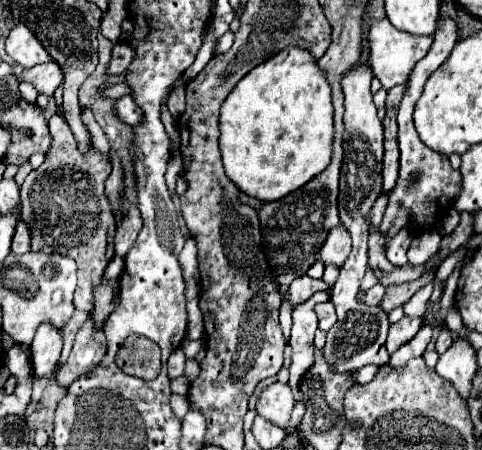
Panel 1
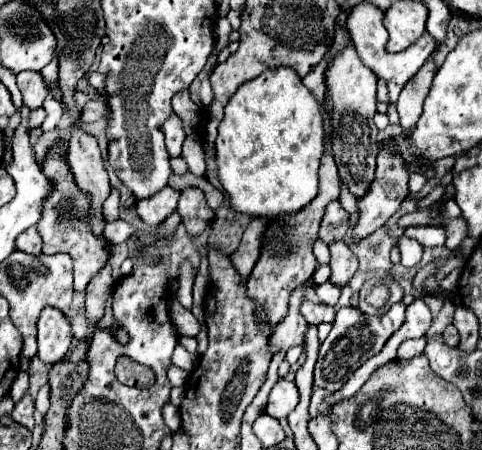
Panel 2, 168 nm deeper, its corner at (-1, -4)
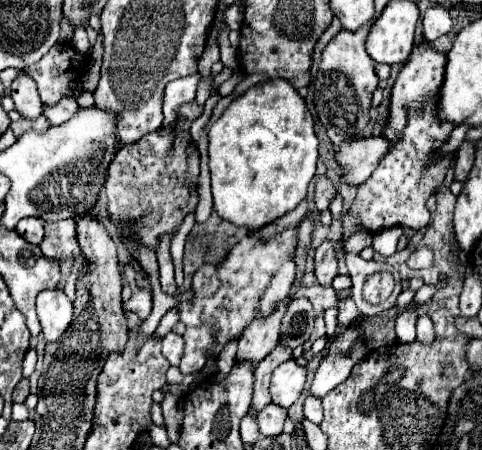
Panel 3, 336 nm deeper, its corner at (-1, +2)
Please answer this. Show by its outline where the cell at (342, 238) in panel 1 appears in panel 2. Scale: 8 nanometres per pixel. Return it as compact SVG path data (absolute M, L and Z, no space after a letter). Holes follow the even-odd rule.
M332 202L326 208L326 214L322 218L320 226L320 240L324 240L328 246L336 240L344 240L348 230L350 230L350 220L348 212L340 206L340 202Z

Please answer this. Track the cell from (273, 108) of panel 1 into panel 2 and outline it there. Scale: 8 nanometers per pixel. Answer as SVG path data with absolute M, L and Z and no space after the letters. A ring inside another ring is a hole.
M290 66L264 70L264 74L240 86L240 90L228 100L224 108L224 118L218 126L216 138L218 178L224 190L230 194L230 206L238 212L266 218L304 208L318 194L318 166L324 150L322 140L322 106Z

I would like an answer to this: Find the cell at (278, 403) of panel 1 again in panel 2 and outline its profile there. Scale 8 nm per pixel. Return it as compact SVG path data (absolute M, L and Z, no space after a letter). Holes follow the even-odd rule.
M280 378L276 382L276 386L272 388L270 396L268 396L268 404L266 404L266 414L276 418L276 420L284 420L298 404L298 388L294 382Z

